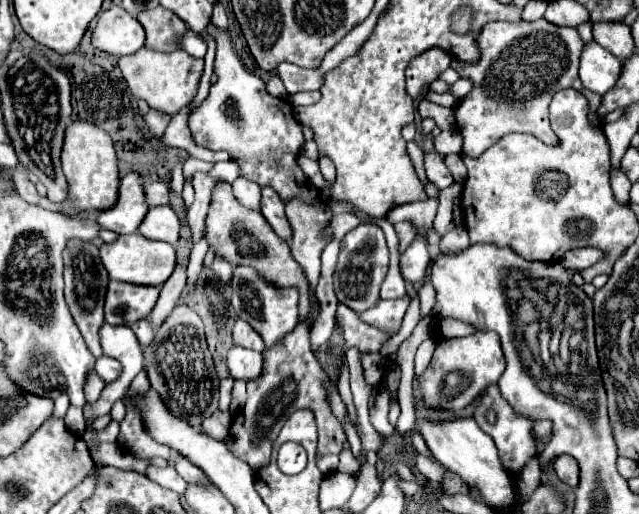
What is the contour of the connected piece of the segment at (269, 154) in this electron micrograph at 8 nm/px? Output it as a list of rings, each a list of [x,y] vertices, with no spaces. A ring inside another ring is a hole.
[[[212,25],[206,29],[218,43],[214,73],[218,81],[210,87],[210,95],[190,115],[190,131],[200,147],[210,151],[226,151],[230,161],[238,163],[240,177],[256,181],[260,187],[272,187],[284,203],[300,199],[308,205],[322,205],[320,189],[302,173],[296,163],[304,145],[302,127],[294,117],[290,101],[272,97],[266,91],[266,83],[244,69],[238,55],[230,47],[228,31],[216,31]]]

